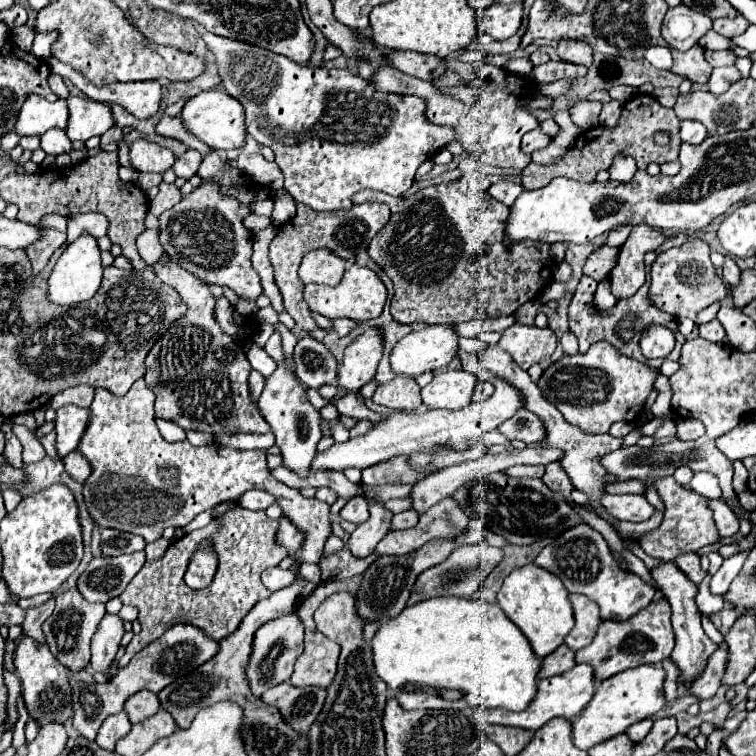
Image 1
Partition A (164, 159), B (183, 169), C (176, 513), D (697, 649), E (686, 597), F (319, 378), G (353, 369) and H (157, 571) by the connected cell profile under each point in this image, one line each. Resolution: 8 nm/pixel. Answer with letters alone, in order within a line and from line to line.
A
B
C
D E
F
G
H

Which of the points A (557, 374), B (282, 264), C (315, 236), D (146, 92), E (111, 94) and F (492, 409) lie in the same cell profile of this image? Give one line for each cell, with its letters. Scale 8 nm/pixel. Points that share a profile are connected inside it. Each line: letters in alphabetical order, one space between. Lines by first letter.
A
B C
D E
F

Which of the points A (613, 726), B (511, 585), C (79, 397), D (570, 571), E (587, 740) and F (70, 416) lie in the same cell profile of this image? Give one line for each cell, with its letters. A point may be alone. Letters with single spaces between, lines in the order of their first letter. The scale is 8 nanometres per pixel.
A E
B
C
D
F

